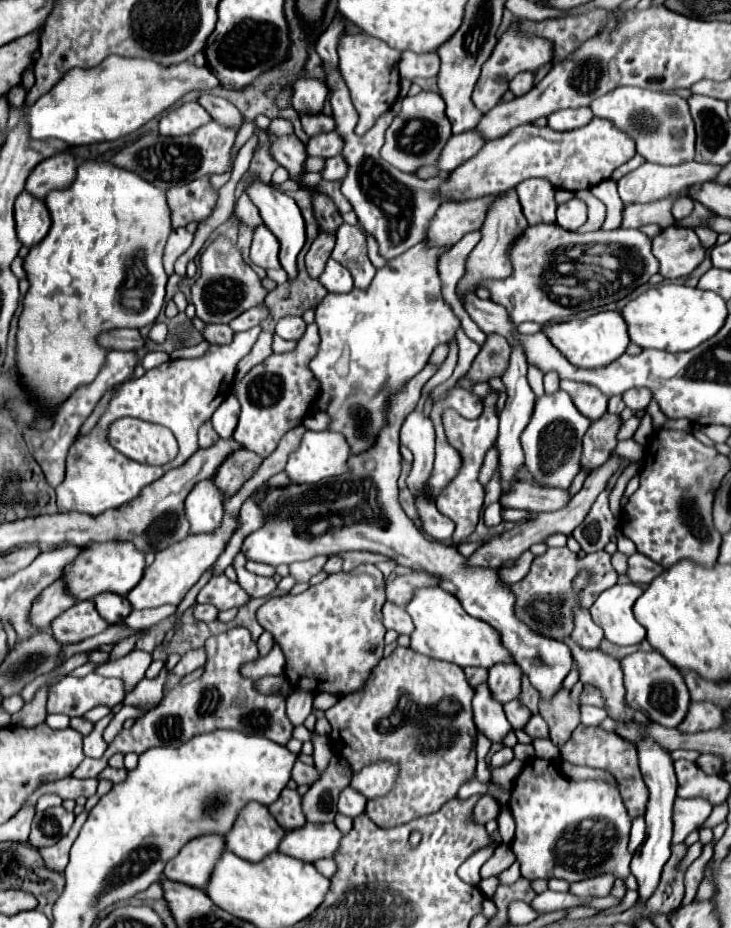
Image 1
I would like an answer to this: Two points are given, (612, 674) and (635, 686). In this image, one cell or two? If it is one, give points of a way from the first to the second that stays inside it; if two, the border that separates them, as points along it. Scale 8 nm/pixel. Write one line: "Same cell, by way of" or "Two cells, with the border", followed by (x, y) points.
Two cells, with the border (621, 658), (623, 685), (625, 688), (623, 701), (632, 710), (637, 710), (637, 713), (645, 714), (651, 721)

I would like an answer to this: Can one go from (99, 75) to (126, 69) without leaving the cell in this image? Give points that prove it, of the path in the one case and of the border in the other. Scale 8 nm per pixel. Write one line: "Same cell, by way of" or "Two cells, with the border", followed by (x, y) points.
Same cell, by way of (112, 75)

